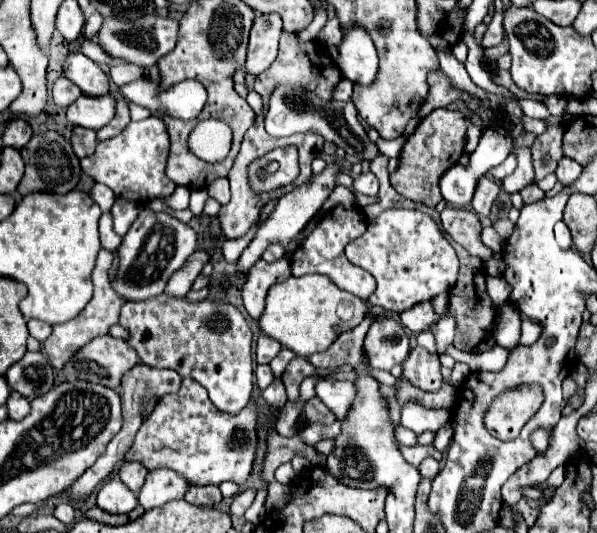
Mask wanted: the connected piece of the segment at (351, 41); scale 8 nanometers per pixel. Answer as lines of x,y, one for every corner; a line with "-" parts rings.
353,26
337,46
337,66
341,74
357,84
371,84
377,74
377,52
365,28

